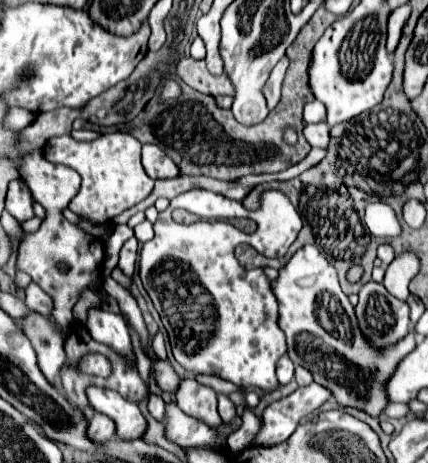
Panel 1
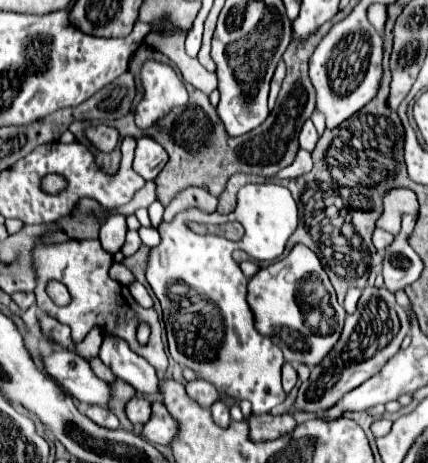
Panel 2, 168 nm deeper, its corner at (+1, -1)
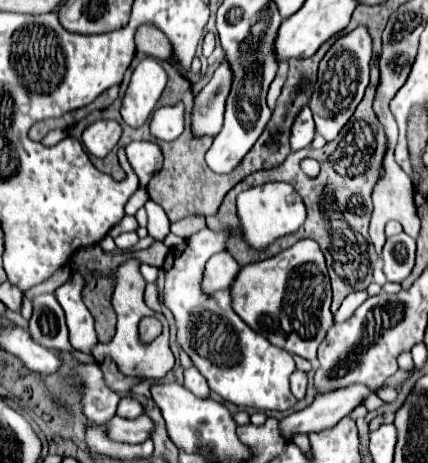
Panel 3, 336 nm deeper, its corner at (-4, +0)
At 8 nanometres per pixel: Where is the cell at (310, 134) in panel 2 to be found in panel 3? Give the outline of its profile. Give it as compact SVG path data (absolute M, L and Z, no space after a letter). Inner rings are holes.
M304 106L304 108L298 112L298 118L296 118L294 124L292 124L290 150L296 152L296 150L302 150L302 148L310 146L312 138L314 138L314 120L312 120L310 108Z

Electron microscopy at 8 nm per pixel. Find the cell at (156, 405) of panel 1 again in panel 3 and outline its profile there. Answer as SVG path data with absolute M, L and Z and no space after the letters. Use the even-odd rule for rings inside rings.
M122 398L120 404L118 404L118 410L116 410L116 414L122 416L122 418L136 418L142 412L144 412L142 404L138 400L134 400L134 398Z

